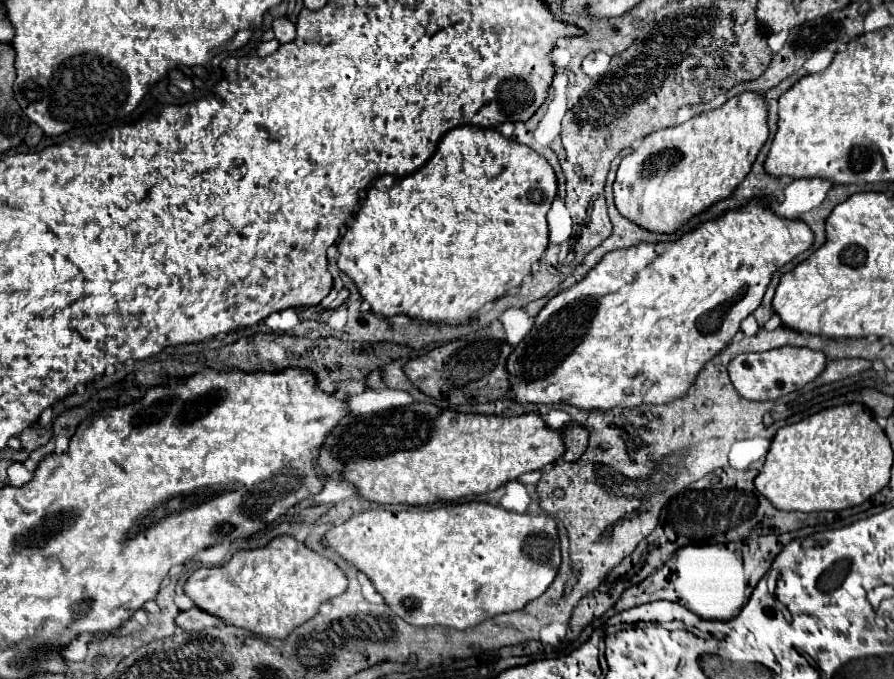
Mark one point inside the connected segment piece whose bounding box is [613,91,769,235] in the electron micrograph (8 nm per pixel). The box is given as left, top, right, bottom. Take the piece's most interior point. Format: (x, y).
(676, 173)

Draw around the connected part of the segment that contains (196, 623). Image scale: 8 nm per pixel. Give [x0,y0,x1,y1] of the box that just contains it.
[175,607,223,633]

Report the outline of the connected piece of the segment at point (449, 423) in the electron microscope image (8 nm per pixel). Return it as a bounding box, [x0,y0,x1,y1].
[317,403,565,505]

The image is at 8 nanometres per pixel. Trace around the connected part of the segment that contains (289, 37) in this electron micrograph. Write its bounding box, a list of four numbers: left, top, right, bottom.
[273,17,297,43]

